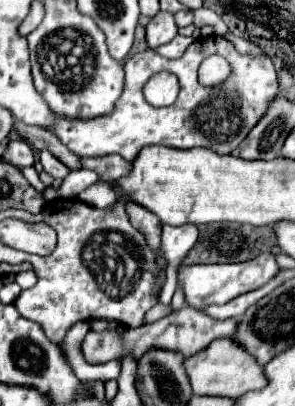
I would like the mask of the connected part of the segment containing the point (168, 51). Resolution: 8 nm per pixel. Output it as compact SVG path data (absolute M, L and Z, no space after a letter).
M178 34L172 42L168 42L168 44L164 44L164 46L158 46L156 52L158 52L160 56L164 56L164 58L180 58L180 56L184 54L184 50L192 44L192 40L194 40L194 38L184 38L184 36Z

